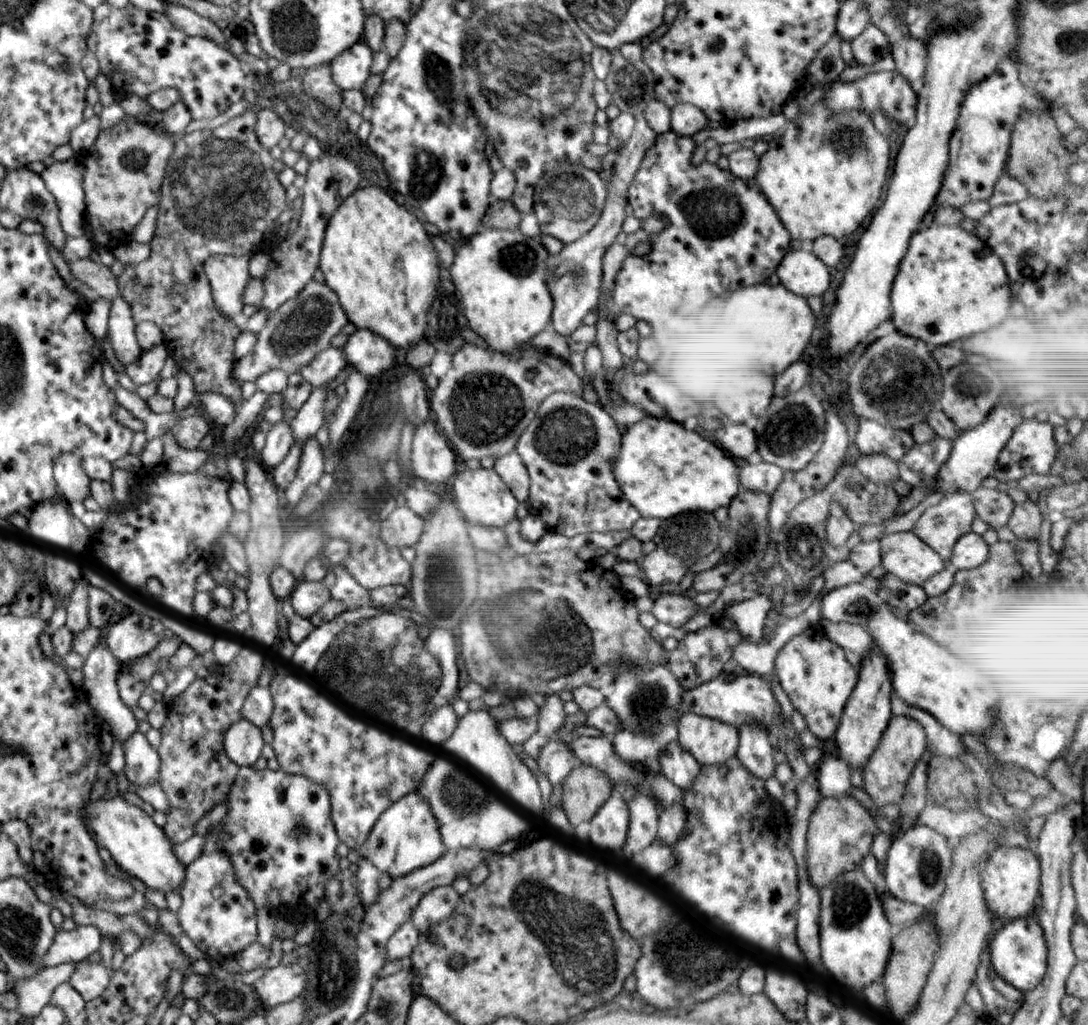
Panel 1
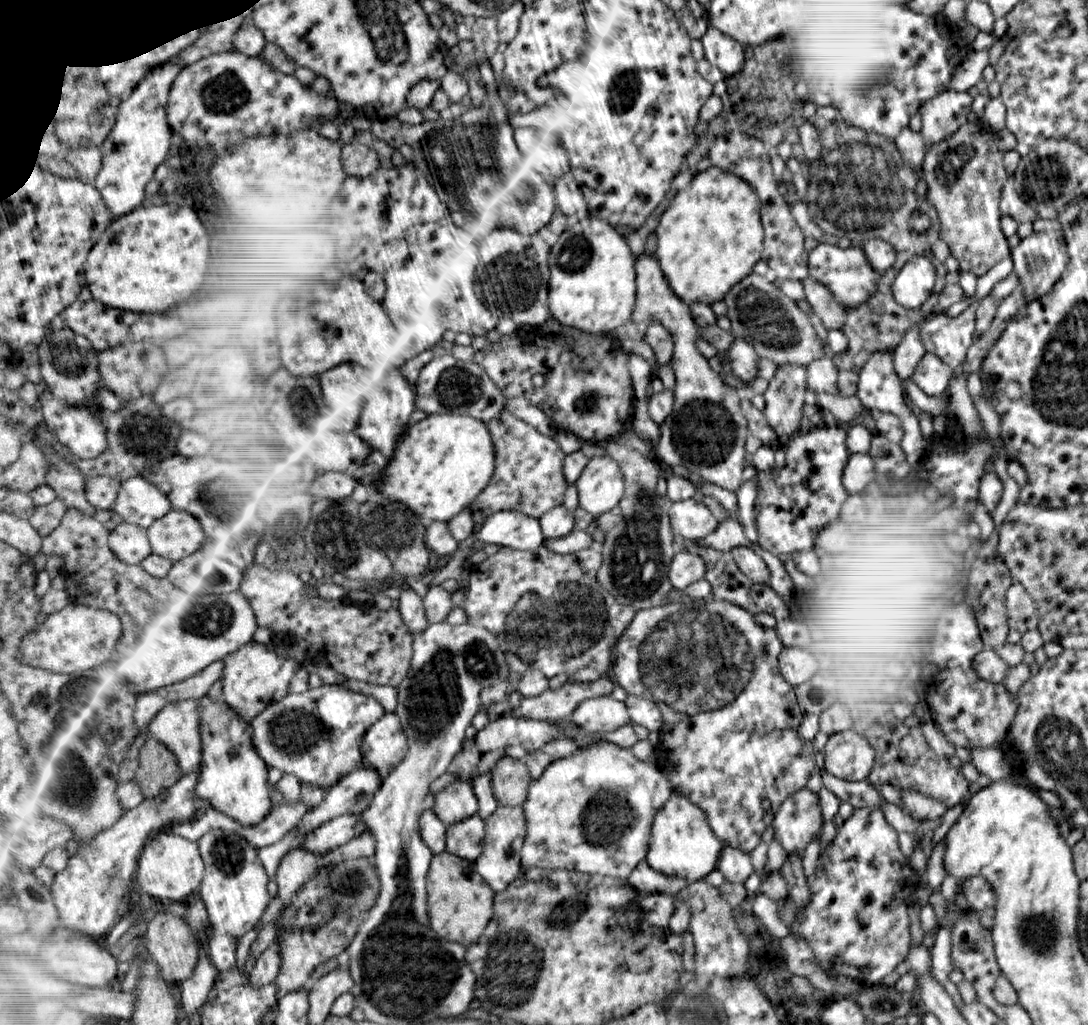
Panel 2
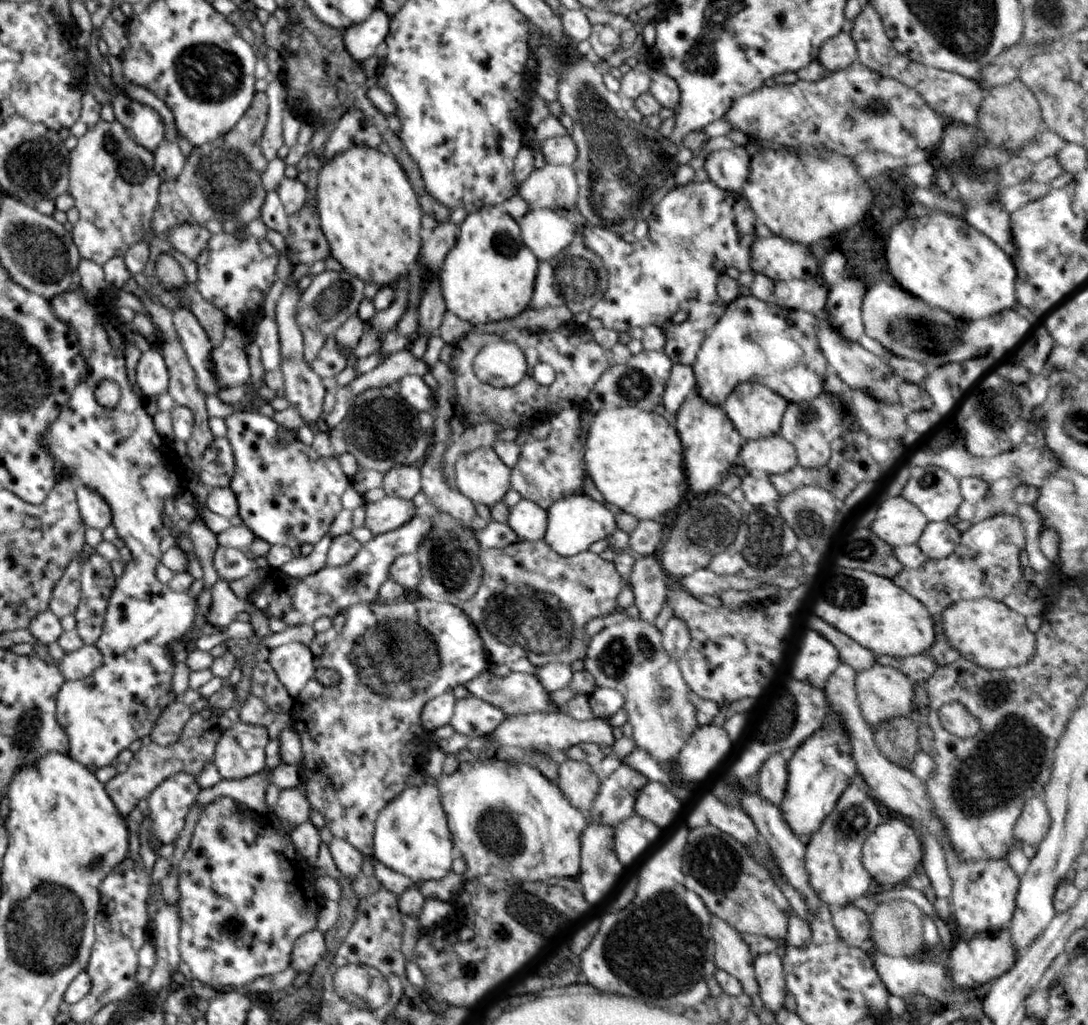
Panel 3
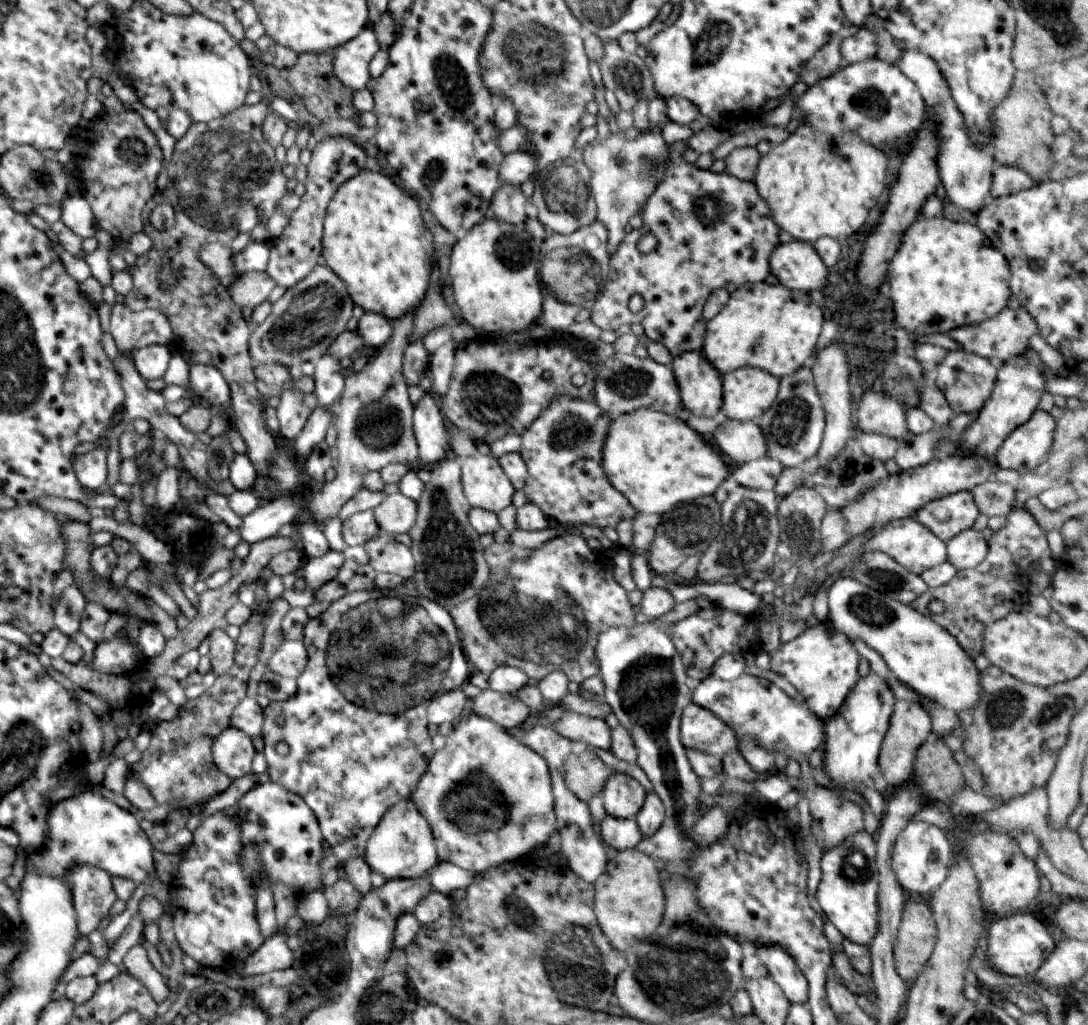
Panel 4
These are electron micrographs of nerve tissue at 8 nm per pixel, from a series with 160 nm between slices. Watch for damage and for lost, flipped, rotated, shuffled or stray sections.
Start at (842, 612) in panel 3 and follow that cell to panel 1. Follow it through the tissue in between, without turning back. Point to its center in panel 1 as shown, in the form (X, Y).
(924, 673)

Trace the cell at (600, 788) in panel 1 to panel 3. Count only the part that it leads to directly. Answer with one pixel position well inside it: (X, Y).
(578, 781)

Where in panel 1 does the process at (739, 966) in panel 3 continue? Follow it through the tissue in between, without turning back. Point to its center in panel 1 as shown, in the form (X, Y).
(782, 985)

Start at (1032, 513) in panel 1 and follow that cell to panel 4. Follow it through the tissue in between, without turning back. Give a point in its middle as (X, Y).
(976, 597)

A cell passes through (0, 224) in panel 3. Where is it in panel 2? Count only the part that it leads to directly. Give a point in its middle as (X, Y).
(1038, 261)

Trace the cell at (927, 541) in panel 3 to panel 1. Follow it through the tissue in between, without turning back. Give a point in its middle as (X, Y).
(970, 552)

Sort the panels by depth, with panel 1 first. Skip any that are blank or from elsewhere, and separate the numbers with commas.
1, 4, 2, 3

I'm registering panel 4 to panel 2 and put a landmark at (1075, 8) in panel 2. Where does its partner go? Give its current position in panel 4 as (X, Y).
(7, 1)

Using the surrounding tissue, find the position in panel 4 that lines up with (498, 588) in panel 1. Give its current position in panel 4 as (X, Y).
(504, 577)

